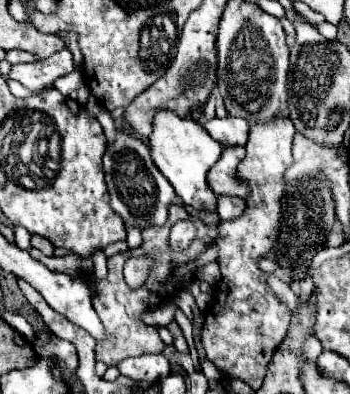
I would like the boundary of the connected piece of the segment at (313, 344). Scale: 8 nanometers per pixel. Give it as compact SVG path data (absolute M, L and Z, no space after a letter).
M310 337L306 340L305 347L304 347L304 353L309 362L316 363L317 358L322 353L322 351L323 351L323 347L320 344L318 339L314 337Z

